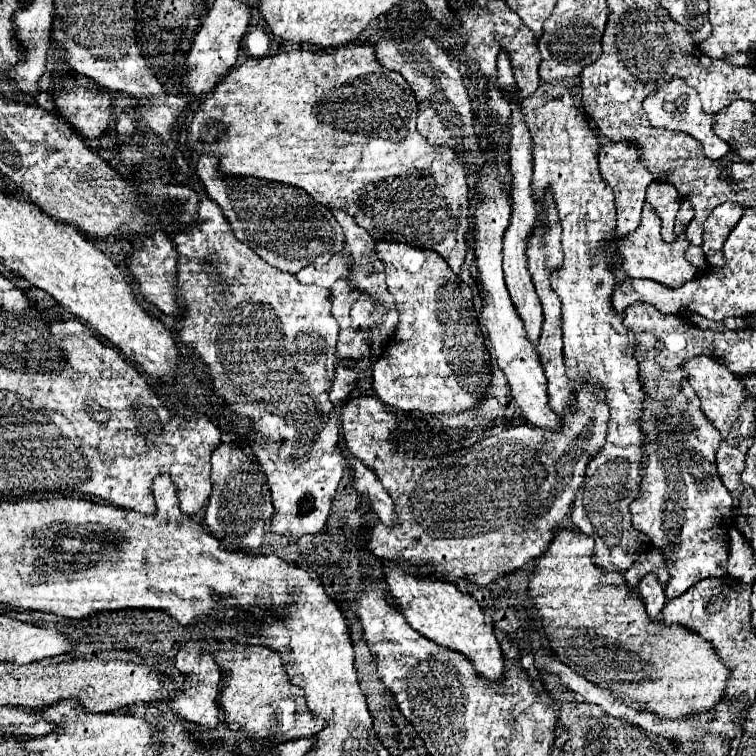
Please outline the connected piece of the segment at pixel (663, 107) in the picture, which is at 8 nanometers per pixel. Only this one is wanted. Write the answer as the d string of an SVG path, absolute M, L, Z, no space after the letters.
M670 81L668 85L664 85L658 91L652 91L646 99L644 99L644 111L650 119L652 127L662 127L662 129L672 129L672 131L682 131L692 135L696 141L702 143L706 157L710 159L720 159L730 151L730 145L726 141L722 141L714 129L712 129L712 119L714 113L704 113L700 109L700 97L698 93L694 93L692 87L688 87L684 81Z

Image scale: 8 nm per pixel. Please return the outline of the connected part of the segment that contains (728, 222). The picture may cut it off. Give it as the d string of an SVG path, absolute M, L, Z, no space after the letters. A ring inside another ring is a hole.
M722 203L716 209L712 209L710 217L704 221L702 249L710 265L714 267L722 265L722 245L742 215L744 215L744 207Z

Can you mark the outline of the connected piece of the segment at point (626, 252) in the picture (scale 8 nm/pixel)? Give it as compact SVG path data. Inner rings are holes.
M644 205L640 227L620 241L618 253L620 253L620 263L622 263L628 277L654 279L654 281L658 281L666 287L680 287L682 283L690 281L696 275L696 269L684 259L686 245L690 245L690 241L684 235L678 237L672 243L662 241L662 237L660 237L660 217L652 211L650 205Z

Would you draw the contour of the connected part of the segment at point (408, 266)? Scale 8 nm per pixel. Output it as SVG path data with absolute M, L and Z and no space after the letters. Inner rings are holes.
M376 243L376 253L386 267L386 285L396 301L400 315L394 335L372 367L372 387L378 393L378 399L396 409L440 415L458 415L476 409L480 399L486 397L492 379L492 363L472 305L472 289L448 267L448 263L436 251L412 247L406 243Z

